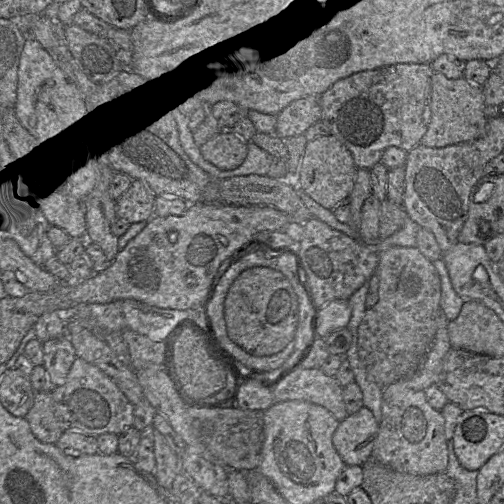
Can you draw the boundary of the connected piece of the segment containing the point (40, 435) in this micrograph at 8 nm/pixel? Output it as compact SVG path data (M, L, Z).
M50 391L35 393L33 405L25 419L33 435L41 442L55 444L63 432L55 416L54 401Z

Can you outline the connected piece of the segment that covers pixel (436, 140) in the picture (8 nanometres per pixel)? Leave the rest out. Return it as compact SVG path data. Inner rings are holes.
M434 72L430 82L429 108L431 117L420 144L426 147L445 147L468 142L483 136L486 127L484 94L481 86L468 82L464 77L448 78Z

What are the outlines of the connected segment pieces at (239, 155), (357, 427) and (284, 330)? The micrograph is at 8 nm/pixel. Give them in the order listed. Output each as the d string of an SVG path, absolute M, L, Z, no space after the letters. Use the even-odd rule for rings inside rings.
M221 130L199 147L203 158L221 170L234 170L245 160L247 141L233 130Z
M364 406L339 422L333 434L333 445L346 466L363 466L372 457L378 430L379 423Z
M269 267L244 270L231 284L224 301L229 338L253 356L271 356L294 341L299 321L298 299L287 277Z

